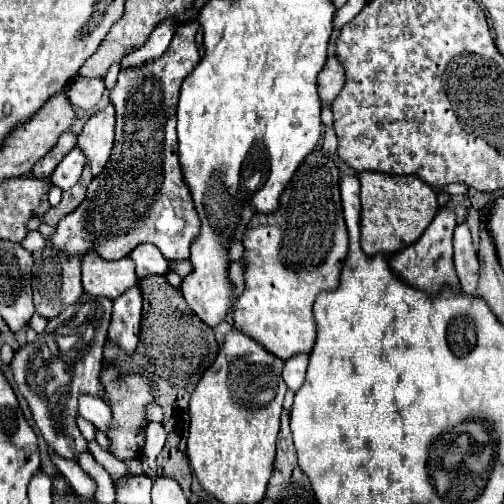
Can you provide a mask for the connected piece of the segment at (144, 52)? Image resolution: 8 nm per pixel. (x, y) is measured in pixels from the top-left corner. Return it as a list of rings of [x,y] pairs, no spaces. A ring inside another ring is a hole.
[[[168,19],[168,21],[160,23],[140,49],[136,49],[134,53],[130,53],[130,55],[126,55],[122,59],[122,69],[124,67],[142,67],[144,61],[152,61],[154,57],[160,57],[162,53],[166,53],[174,31],[176,31],[176,23],[174,21]]]

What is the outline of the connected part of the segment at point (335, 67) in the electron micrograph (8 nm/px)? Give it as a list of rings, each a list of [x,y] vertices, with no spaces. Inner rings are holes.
[[[330,57],[318,75],[318,93],[324,107],[330,107],[344,87],[344,69],[336,57]]]

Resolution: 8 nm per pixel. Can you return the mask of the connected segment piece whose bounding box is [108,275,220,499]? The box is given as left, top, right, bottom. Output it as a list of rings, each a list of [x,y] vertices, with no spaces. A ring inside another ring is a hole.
[[[152,275],[152,277],[140,279],[138,285],[142,291],[142,299],[144,299],[140,343],[138,343],[138,349],[134,355],[126,355],[118,347],[108,343],[108,347],[120,357],[118,361],[114,359],[112,365],[120,375],[128,375],[128,373],[148,373],[150,375],[154,401],[164,409],[162,425],[168,433],[166,445],[160,451],[160,455],[156,457],[156,465],[160,467],[160,471],[164,475],[170,475],[172,479],[176,479],[182,485],[184,495],[190,499],[192,471],[188,467],[186,449],[184,449],[184,437],[188,437],[188,425],[190,425],[188,401],[190,401],[194,387],[202,379],[204,369],[208,369],[214,363],[220,347],[214,339],[214,331],[208,325],[204,325],[188,309],[180,291],[176,287],[172,287],[162,275],[160,277]]]

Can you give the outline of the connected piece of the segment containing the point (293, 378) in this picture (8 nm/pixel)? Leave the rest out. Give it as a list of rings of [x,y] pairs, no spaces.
[[[296,355],[296,357],[290,357],[288,361],[284,361],[282,377],[290,391],[296,393],[300,389],[304,375],[306,375],[306,365],[308,365],[308,355]]]

